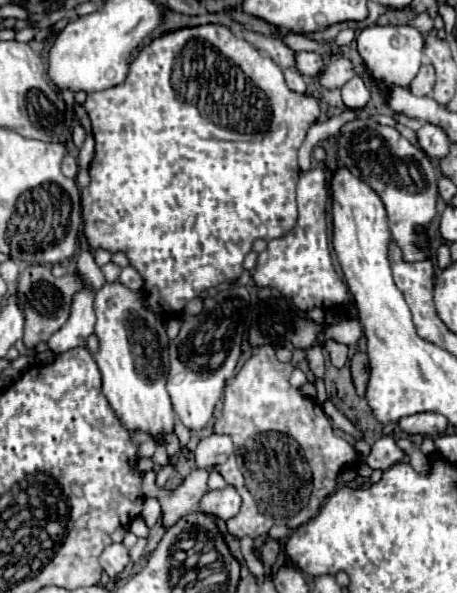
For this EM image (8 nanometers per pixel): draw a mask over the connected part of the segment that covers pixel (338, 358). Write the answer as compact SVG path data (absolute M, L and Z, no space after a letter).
M326 340L324 342L324 348L330 352L330 360L336 368L342 368L348 360L348 346L336 342L336 340Z

